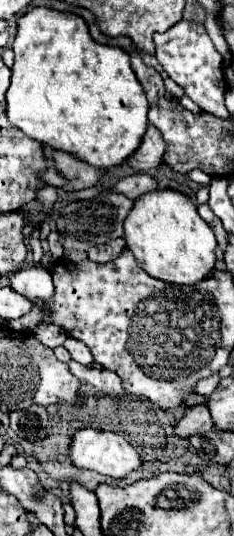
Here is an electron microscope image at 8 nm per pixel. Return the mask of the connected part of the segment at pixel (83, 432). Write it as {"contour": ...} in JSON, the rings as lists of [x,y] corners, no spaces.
{"contour":[[[78,429],[70,441],[70,461],[80,469],[90,469],[106,477],[126,477],[142,461],[138,451],[112,431]]]}

